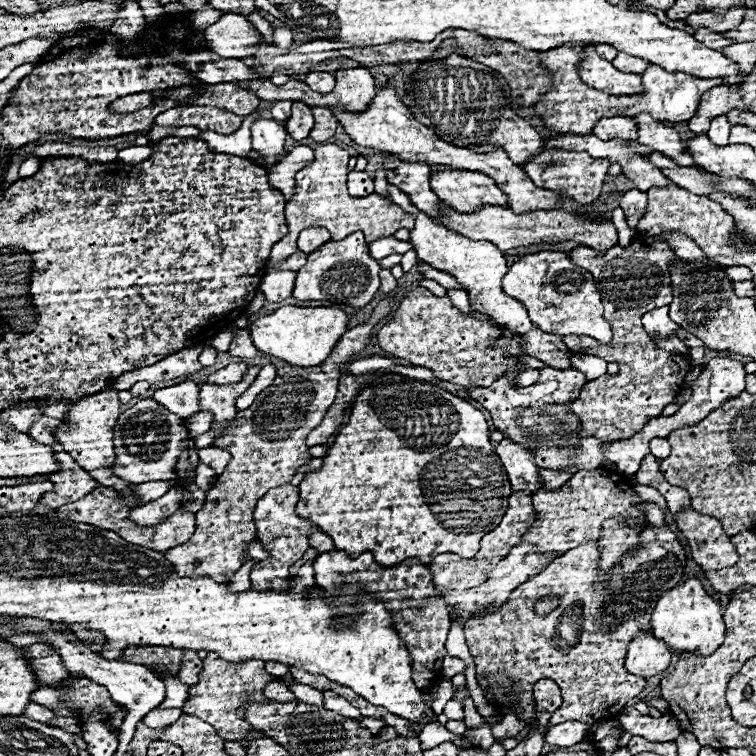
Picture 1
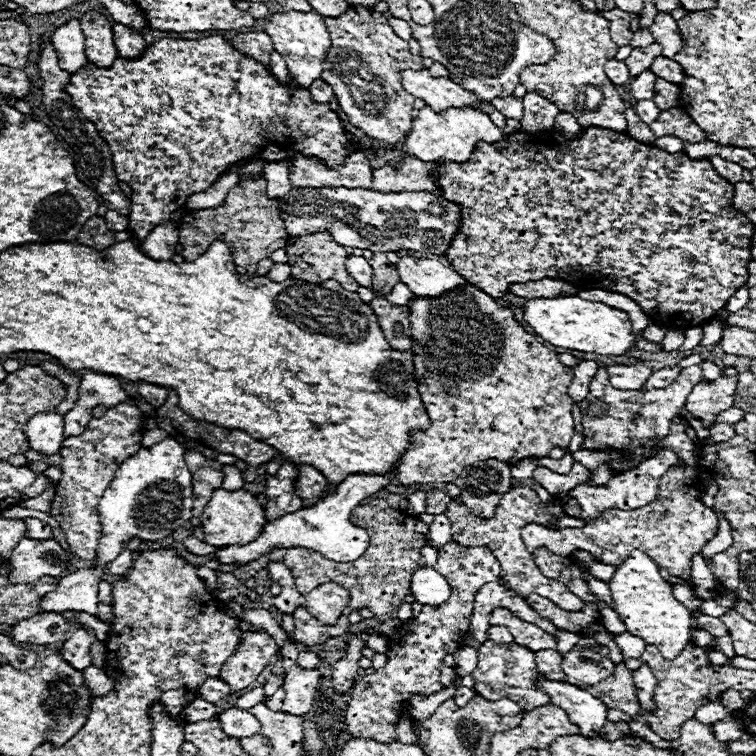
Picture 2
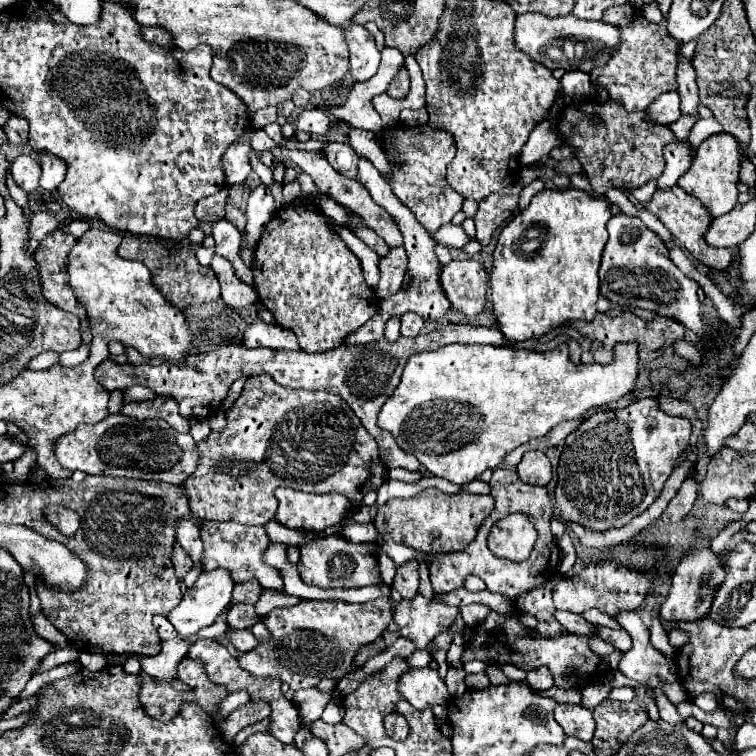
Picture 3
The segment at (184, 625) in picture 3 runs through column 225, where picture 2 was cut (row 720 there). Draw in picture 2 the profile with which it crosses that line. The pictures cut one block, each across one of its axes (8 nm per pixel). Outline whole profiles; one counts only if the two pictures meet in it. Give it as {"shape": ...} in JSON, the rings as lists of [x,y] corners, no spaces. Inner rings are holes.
{"shape":[[[544,680],[540,682],[540,688],[550,694],[552,704],[564,708],[564,712],[572,716],[572,724],[580,728],[580,736],[598,738],[602,734],[602,728],[608,722],[608,706],[602,700],[586,690],[556,680]]]}

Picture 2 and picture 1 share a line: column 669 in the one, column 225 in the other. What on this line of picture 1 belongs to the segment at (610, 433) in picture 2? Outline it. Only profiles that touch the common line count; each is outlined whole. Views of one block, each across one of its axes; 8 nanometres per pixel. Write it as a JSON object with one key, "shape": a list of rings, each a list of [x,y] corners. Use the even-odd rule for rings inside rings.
{"shape":[[[246,374],[242,382],[230,384],[230,386],[218,386],[218,384],[201,384],[199,386],[200,410],[212,412],[212,432],[214,436],[220,436],[226,428],[230,428],[234,416],[236,416],[236,398],[240,398],[246,388],[254,382],[254,374]]]}

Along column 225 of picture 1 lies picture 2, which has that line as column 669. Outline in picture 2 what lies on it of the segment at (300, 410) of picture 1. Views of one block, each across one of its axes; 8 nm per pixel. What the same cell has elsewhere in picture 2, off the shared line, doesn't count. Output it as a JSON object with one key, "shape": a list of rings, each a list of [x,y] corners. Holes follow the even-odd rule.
{"shape":[[[676,416],[672,432],[662,440],[660,448],[678,452],[678,456],[686,462],[686,470],[670,468],[662,476],[658,500],[638,510],[606,510],[600,518],[588,520],[584,528],[550,530],[540,524],[526,524],[522,528],[522,540],[528,552],[534,552],[538,546],[546,546],[558,556],[570,556],[574,550],[586,550],[598,562],[620,566],[632,550],[642,550],[658,564],[664,580],[670,584],[692,584],[692,556],[698,554],[702,546],[718,532],[718,516],[714,510],[702,504],[698,484],[696,458],[702,442],[690,424],[682,416]]]}

